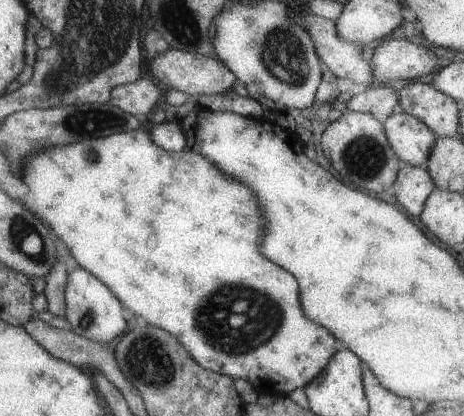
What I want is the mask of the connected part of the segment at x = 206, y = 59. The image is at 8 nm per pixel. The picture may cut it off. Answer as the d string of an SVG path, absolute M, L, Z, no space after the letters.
M170 47L150 59L149 70L159 80L159 84L192 95L194 98L231 91L233 82L236 80L235 76L214 56L187 53Z

